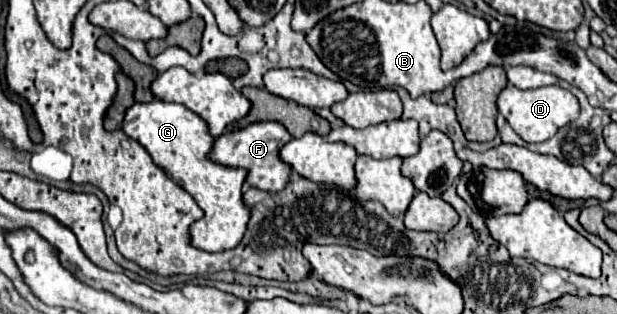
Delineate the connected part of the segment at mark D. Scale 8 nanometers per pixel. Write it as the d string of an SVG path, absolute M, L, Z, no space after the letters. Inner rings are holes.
M507 85L497 97L497 109L507 119L507 123L515 129L515 133L527 143L547 141L557 133L559 127L563 127L579 117L577 97L571 91L561 89L559 85L549 85L549 87L529 89L529 91L521 91L513 85Z

